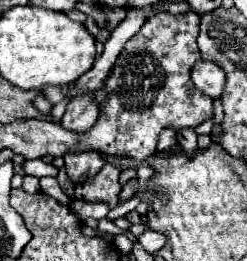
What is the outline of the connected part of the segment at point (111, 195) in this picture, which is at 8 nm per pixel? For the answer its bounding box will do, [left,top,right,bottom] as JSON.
[74,164,120,208]

